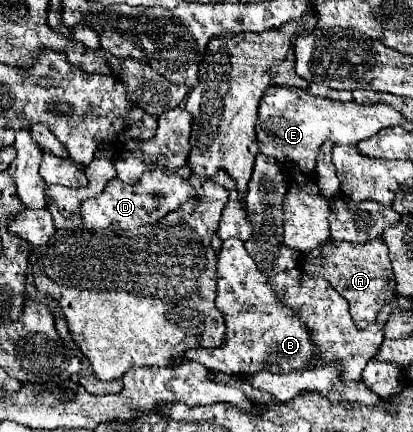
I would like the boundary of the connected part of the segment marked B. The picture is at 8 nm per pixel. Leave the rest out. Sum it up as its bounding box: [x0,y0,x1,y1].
[186,239,318,375]

